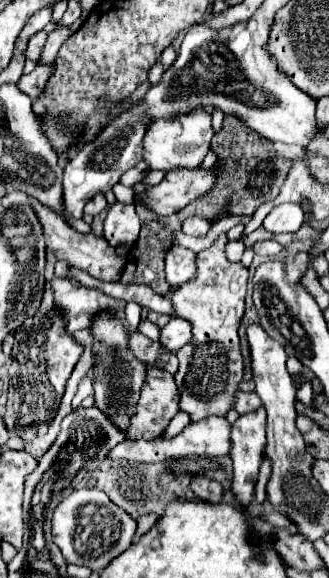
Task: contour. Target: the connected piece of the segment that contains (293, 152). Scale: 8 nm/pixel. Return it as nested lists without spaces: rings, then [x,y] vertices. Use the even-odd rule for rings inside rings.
[[[273,142],[273,147],[277,154],[289,158],[289,160],[297,160],[297,158],[301,158],[307,150],[304,150],[302,146],[299,145],[291,145],[291,144],[284,144],[281,142]]]

